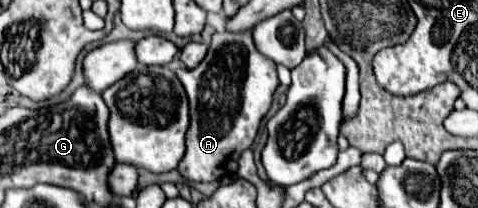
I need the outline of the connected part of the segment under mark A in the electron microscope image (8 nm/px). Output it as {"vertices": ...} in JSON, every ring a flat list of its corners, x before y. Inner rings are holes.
{"vertices":[[250,30,236,34,216,32,212,36,208,54,198,64,198,68,192,70,180,68,176,70,176,76,182,82,190,102,190,128,186,132,186,154,178,164,180,174,192,182,210,182,210,180,220,180,226,174,234,174,238,168,238,154,252,146,258,134,260,120,264,118,264,114,272,104,272,94,278,86,274,62,256,50]]}

